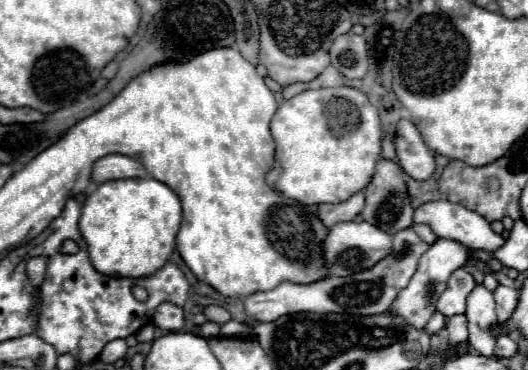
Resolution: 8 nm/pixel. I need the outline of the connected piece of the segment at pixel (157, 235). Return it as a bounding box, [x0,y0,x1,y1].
[79,178,181,278]

